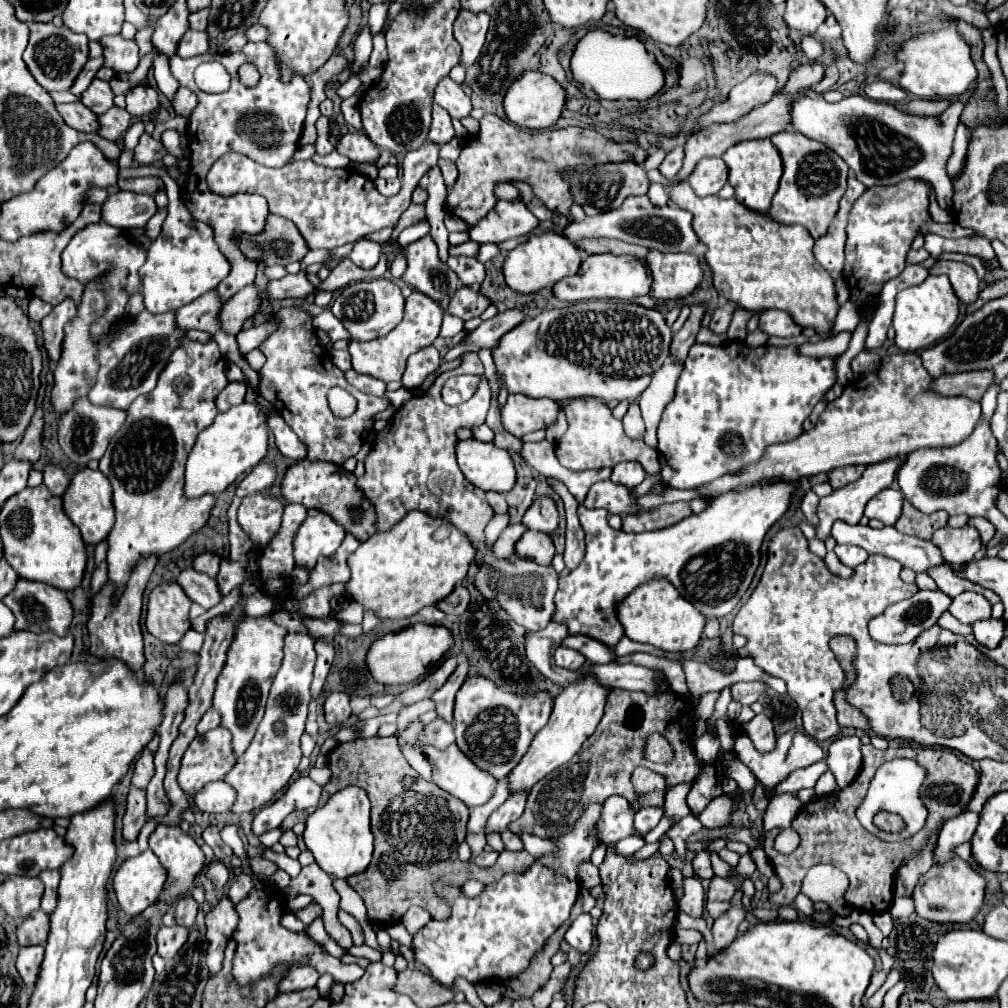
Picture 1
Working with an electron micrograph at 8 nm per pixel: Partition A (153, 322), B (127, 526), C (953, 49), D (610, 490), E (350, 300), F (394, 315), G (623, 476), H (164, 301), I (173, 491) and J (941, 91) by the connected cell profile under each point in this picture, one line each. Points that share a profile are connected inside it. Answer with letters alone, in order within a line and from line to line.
A
B I
C J
D
E F
G
H

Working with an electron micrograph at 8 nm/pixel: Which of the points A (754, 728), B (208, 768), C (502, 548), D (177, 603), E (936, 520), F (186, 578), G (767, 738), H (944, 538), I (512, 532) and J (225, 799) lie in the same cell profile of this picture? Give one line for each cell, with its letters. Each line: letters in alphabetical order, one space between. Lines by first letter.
A G
B
C I
D
E
F
H
J

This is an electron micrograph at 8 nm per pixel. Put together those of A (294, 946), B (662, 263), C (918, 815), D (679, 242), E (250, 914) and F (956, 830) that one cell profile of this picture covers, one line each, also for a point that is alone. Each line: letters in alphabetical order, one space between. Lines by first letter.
A E
B
C
D
F

